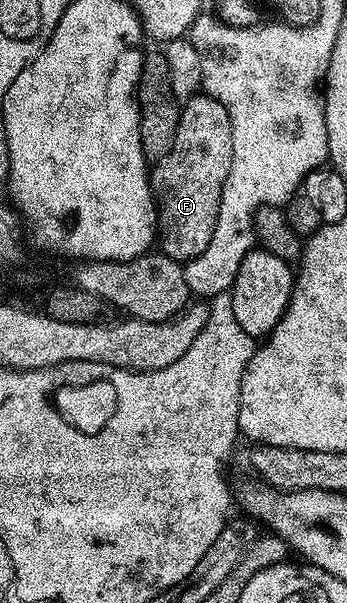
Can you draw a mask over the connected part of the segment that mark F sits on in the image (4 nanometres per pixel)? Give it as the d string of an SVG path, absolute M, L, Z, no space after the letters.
M206 95L188 99L180 108L177 135L169 155L154 162L149 173L157 206L157 245L166 257L186 263L209 247L232 155L231 120L225 106Z

